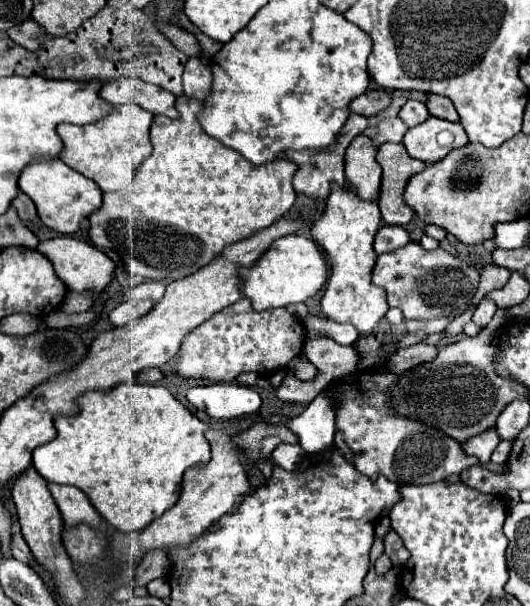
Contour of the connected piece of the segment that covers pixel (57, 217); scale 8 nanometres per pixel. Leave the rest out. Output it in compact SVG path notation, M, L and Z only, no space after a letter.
M60 158L28 164L20 174L20 190L36 204L40 220L60 234L74 234L80 228L80 222L102 204L102 190L96 186L96 182L68 168Z

